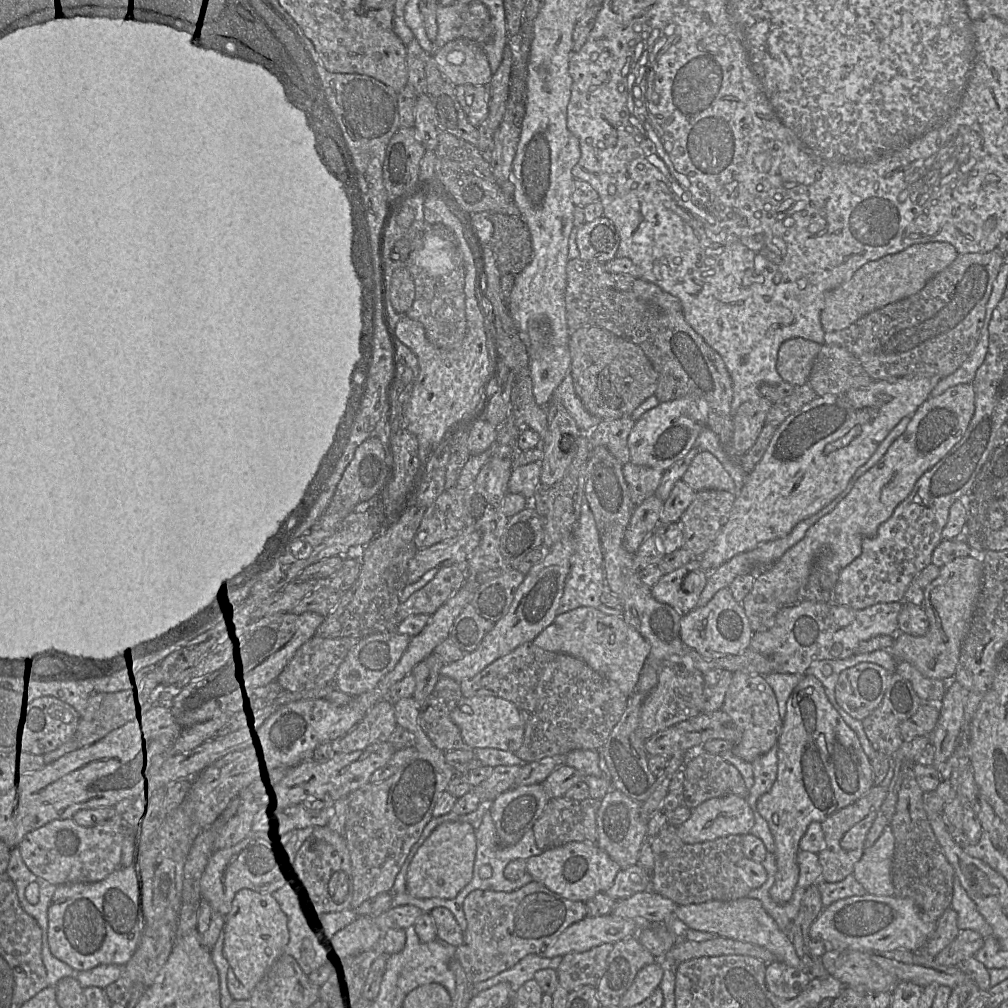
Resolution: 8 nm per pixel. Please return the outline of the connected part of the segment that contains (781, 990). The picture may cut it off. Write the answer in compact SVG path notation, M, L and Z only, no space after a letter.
M774 961L766 964L766 987L778 998L795 998L807 987L811 979L806 971L782 962Z

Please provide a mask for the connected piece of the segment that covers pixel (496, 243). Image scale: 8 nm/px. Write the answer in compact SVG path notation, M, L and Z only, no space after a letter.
M489 213L493 224L491 247L500 274L519 274L532 258L531 236L520 216Z

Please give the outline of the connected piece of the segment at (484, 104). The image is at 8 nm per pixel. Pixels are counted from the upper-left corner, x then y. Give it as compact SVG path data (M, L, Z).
M473 84L457 85L455 96L469 122L478 128L488 115L487 87Z

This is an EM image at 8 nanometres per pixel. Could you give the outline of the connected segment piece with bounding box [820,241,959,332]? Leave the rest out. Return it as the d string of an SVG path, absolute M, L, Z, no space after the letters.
M927 242L870 261L860 267L850 280L825 295L820 321L825 332L843 330L865 315L921 291L927 282L948 267L958 252L947 242Z

